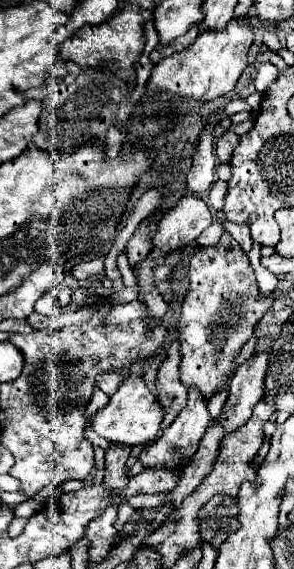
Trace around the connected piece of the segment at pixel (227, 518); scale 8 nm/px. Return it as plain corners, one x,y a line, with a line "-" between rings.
212,496
198,512
200,542
208,542
218,550
222,542
238,530
238,504
230,496

